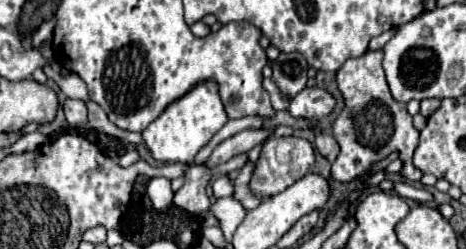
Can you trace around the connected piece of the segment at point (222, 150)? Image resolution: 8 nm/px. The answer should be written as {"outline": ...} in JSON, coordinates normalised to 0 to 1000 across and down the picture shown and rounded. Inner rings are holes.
{"outline":[[[552,514],[552,522],[521,522],[487,562],[479,562],[461,602],[457,618],[448,627],[444,643],[444,667],[466,667],[466,659],[479,659],[487,643],[496,643],[500,627],[513,627],[513,618],[526,618],[534,610],[539,594],[556,586],[560,570],[569,570],[569,554],[577,554],[586,538],[590,514]]]}

